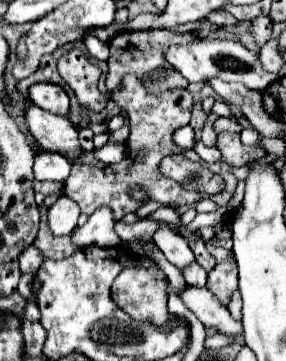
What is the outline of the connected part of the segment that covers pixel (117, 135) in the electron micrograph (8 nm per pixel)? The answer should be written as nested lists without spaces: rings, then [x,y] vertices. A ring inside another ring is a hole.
[[[121,112],[121,115],[125,118],[124,126],[114,132],[111,132],[109,137],[109,140],[117,143],[125,143],[130,133],[128,115],[126,112]]]

